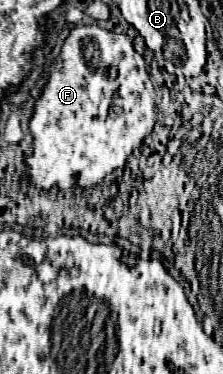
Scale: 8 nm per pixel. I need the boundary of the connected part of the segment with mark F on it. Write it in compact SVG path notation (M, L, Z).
M82 25L82 27L74 27L74 29L70 31L68 39L66 39L64 45L62 45L60 59L62 59L62 67L50 71L50 81L48 81L46 89L42 91L40 99L36 101L34 117L30 119L30 133L34 135L34 153L26 159L26 163L30 165L28 179L30 179L30 183L34 183L36 187L42 187L42 189L52 189L52 187L68 189L68 187L72 187L72 185L92 187L92 185L102 183L102 179L104 179L110 171L114 171L114 169L118 169L118 167L124 167L124 165L126 165L126 159L130 157L130 153L132 153L136 147L140 147L142 139L152 131L154 121L156 121L154 87L152 87L150 75L148 75L148 71L146 71L146 63L144 63L142 55L134 51L130 37L128 37L128 35L118 35L118 33L106 31L106 29L98 27L98 25Z

